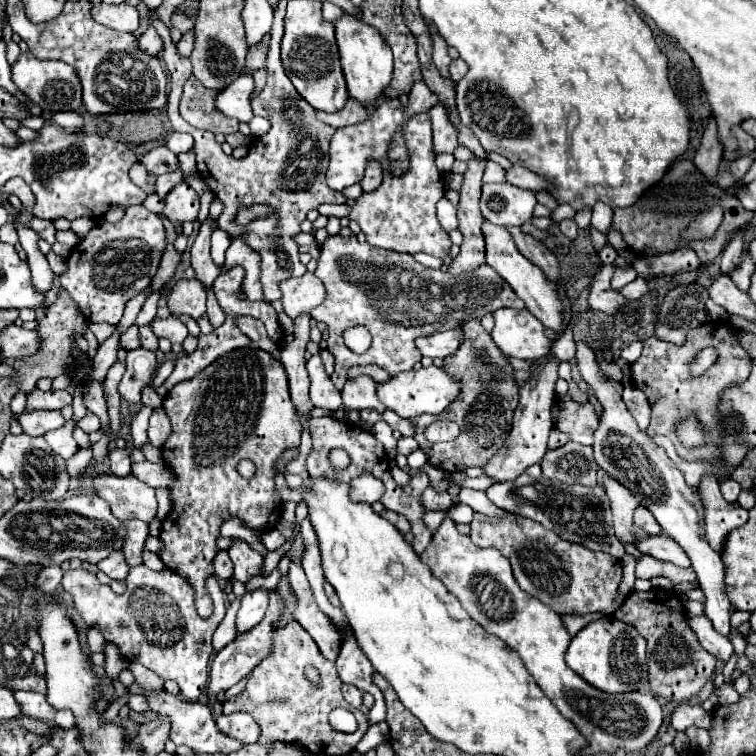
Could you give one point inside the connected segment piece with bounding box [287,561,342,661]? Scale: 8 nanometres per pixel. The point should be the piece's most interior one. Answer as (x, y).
(327, 638)

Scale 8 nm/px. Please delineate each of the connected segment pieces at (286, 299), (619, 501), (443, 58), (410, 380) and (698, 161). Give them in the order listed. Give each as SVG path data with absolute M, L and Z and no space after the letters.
M304 273L302 277L290 277L288 281L282 281L280 291L284 313L292 319L300 313L310 313L326 297L326 289L314 273Z
M604 475L604 487L610 499L610 507L612 507L612 515L614 515L614 531L618 541L622 543L634 543L636 535L634 535L634 523L632 523L632 513L638 507L638 499L626 489L622 487L616 479Z
M426 21L426 25L428 25L430 37L432 37L432 47L434 47L432 57L434 57L434 63L436 63L436 67L440 69L442 77L450 77L450 75L448 75L448 65L450 65L452 59L450 59L450 55L448 55L448 45L446 45L446 41L442 41L442 37L440 37L438 31L434 29L434 25L430 25L430 21Z
M432 365L432 367L422 367L418 371L410 369L408 373L398 373L390 381L380 383L378 397L388 409L392 409L394 413L398 413L404 419L410 419L410 417L418 417L422 413L430 413L430 415L442 413L444 409L448 409L448 405L452 401L458 399L460 389L462 389L462 383L458 379L450 377L444 369Z
M710 119L708 125L706 125L706 131L704 131L704 137L702 137L702 145L694 157L694 165L704 173L704 177L708 181L714 181L716 179L716 173L718 173L718 165L720 165L720 159L722 159L722 145L718 141L718 127L716 127L716 121Z

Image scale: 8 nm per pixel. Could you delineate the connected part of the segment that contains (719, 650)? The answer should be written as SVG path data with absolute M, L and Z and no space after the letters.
M684 615L684 617L686 617L686 625L690 625L690 629L692 629L692 631L696 633L696 637L698 637L700 645L702 645L710 655L714 655L714 657L718 657L718 659L724 659L724 661L732 655L734 647L732 647L732 643L730 643L730 639L724 637L724 635L720 635L720 633L714 629L714 625L712 625L710 619L706 619L704 615L700 615L700 617Z

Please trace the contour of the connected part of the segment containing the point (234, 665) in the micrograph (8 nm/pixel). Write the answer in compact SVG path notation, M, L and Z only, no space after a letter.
M268 591L268 593L270 593L270 605L268 605L268 611L266 611L264 619L260 621L260 625L254 627L250 633L246 633L246 635L234 639L232 643L228 643L228 645L214 657L212 667L210 667L208 697L214 697L214 695L218 695L220 691L226 691L226 689L230 689L232 685L236 685L240 679L244 679L248 673L252 673L252 669L254 669L266 655L270 655L274 629L280 625L282 615L284 615L284 599L278 595L278 591Z

